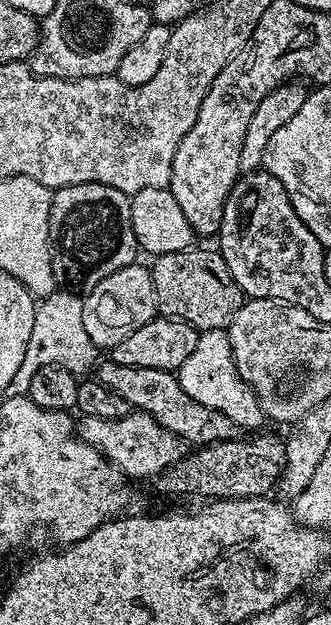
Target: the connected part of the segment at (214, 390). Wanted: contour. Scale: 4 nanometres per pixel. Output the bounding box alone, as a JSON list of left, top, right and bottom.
[175,328,267,430]

